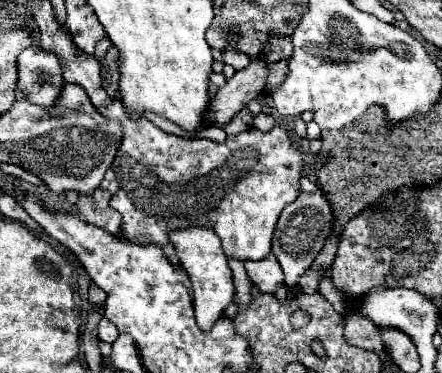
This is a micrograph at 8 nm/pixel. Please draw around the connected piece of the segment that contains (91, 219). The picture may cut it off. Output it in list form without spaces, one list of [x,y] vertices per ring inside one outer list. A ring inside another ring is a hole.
[[[95,189],[95,193],[91,195],[79,195],[77,209],[87,223],[117,235],[121,225],[121,215],[115,209],[111,209],[109,199],[111,199],[111,193],[107,193],[105,189]]]

